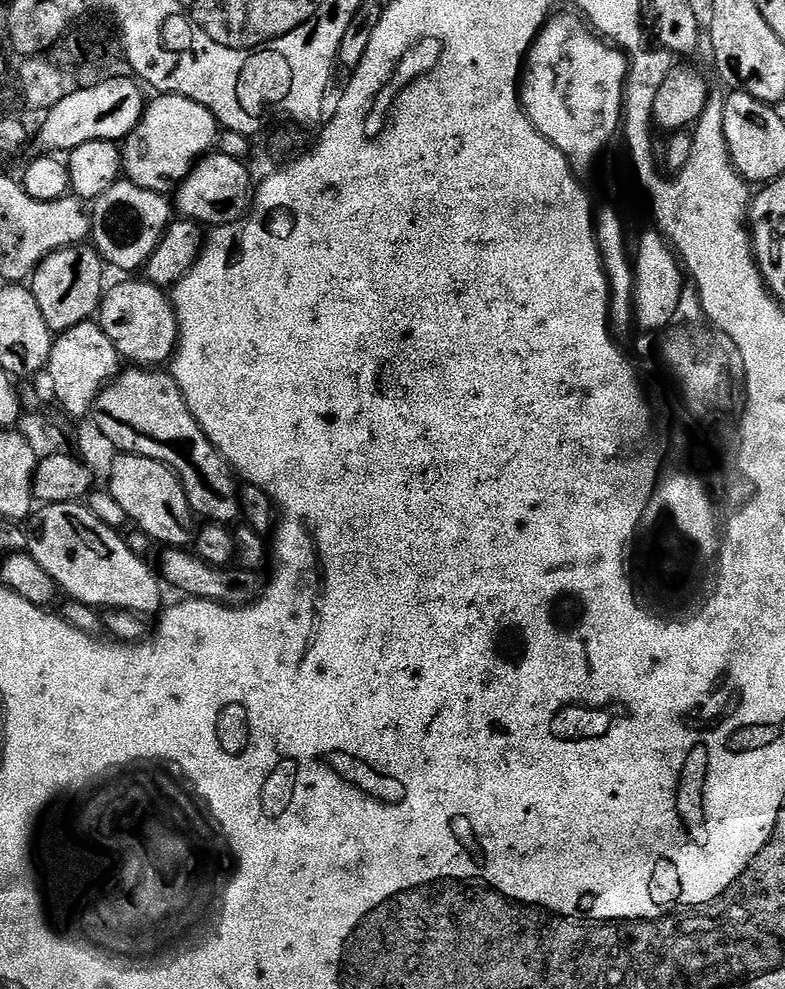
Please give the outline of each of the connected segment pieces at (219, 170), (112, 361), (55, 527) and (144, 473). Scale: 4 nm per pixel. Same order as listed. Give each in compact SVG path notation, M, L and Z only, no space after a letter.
M217 152L202 156L177 187L176 200L174 196L175 211L177 208L177 213L183 219L193 220L204 226L231 223L242 206L240 200L245 195L246 198L252 188L246 166L241 160Z
M84 320L78 326L59 333L52 341L46 369L55 381L55 403L61 404L72 416L84 418L92 411L96 396L121 371L120 351L106 338L99 323Z
M80 502L45 504L35 513L31 524L27 551L50 574L65 597L97 610L121 608L149 614L161 607L162 584L157 573L153 569L152 573L143 559L132 554L123 535L100 522L88 506Z
M117 455L106 488L125 510L127 519L157 545L184 548L187 540L189 543L193 539L194 513L186 498L186 490L180 479L162 462L154 462L154 458Z

